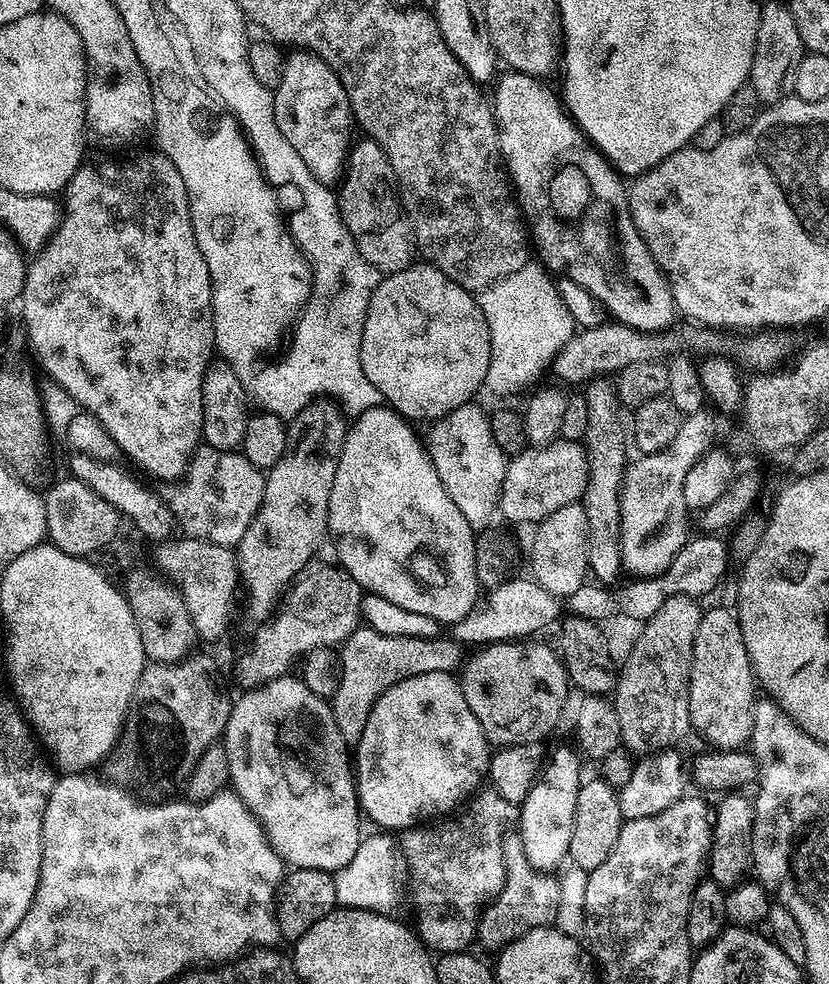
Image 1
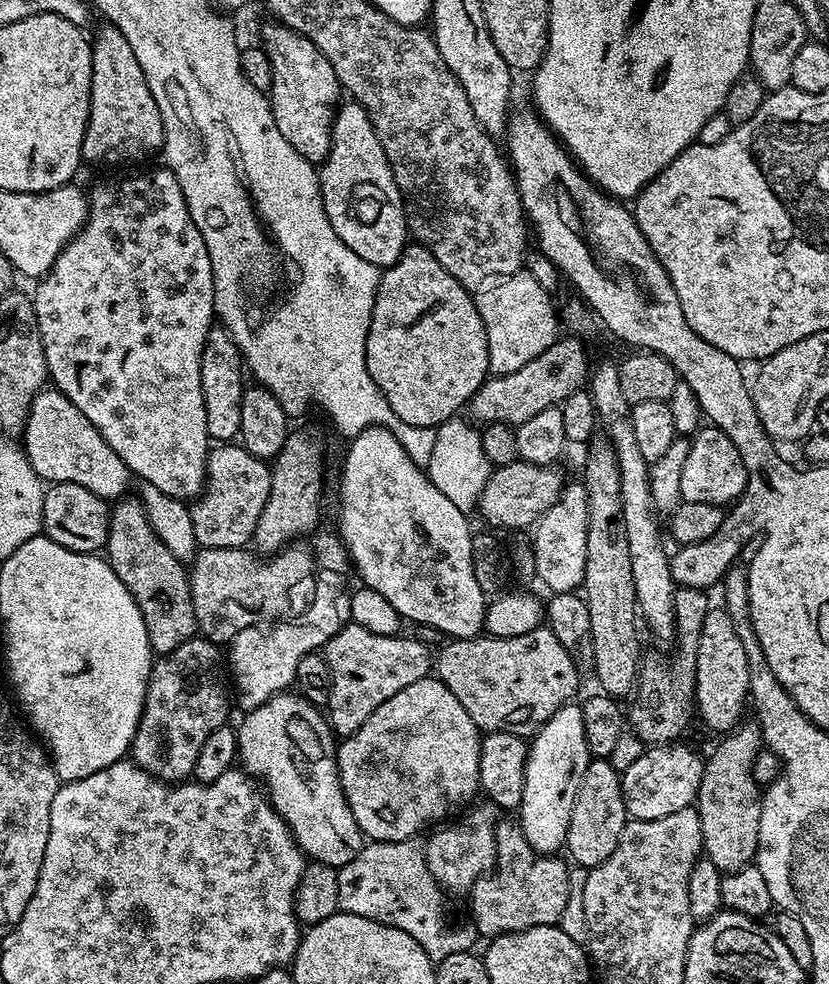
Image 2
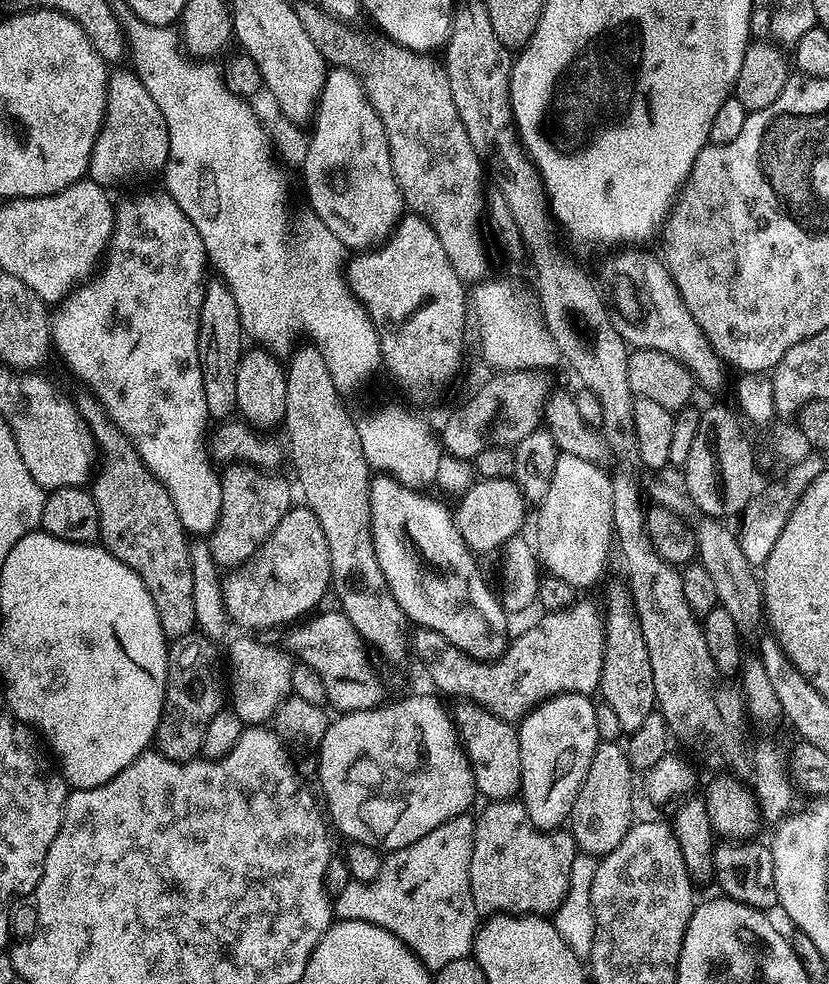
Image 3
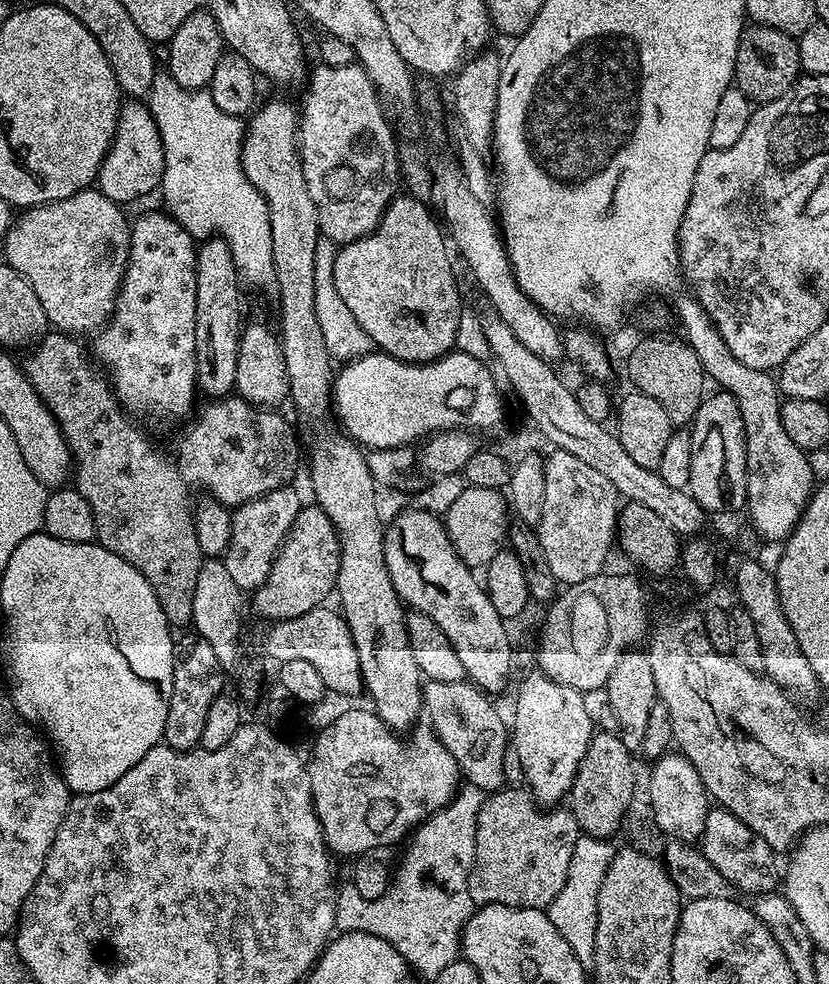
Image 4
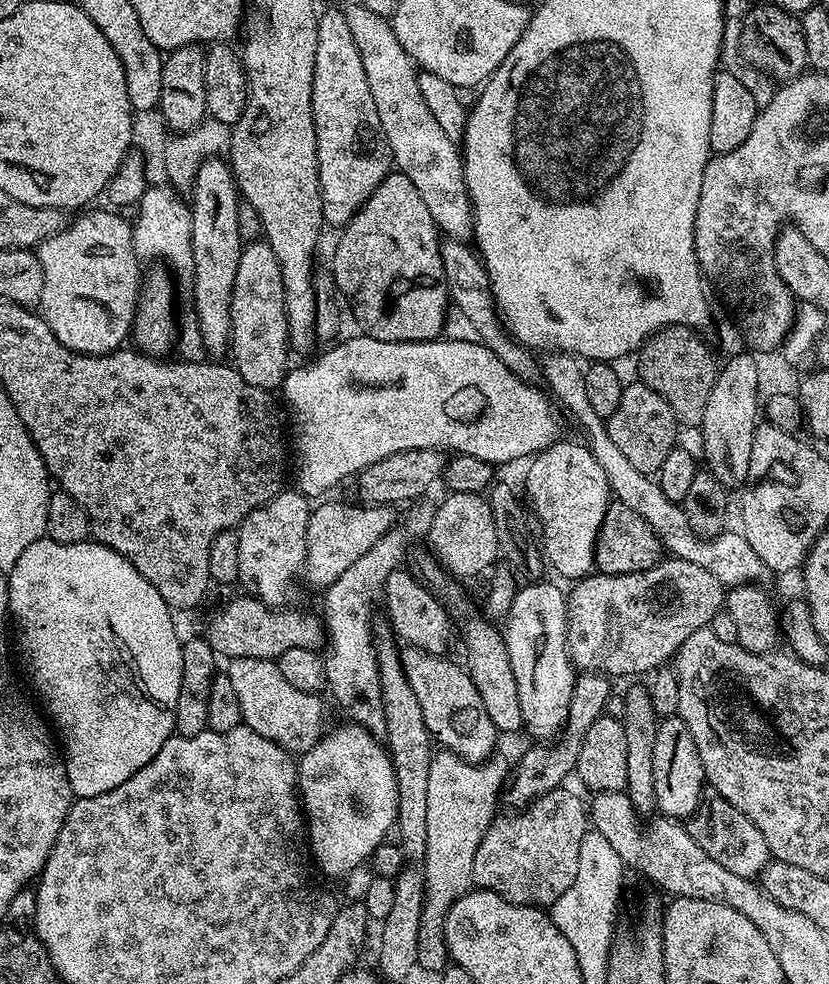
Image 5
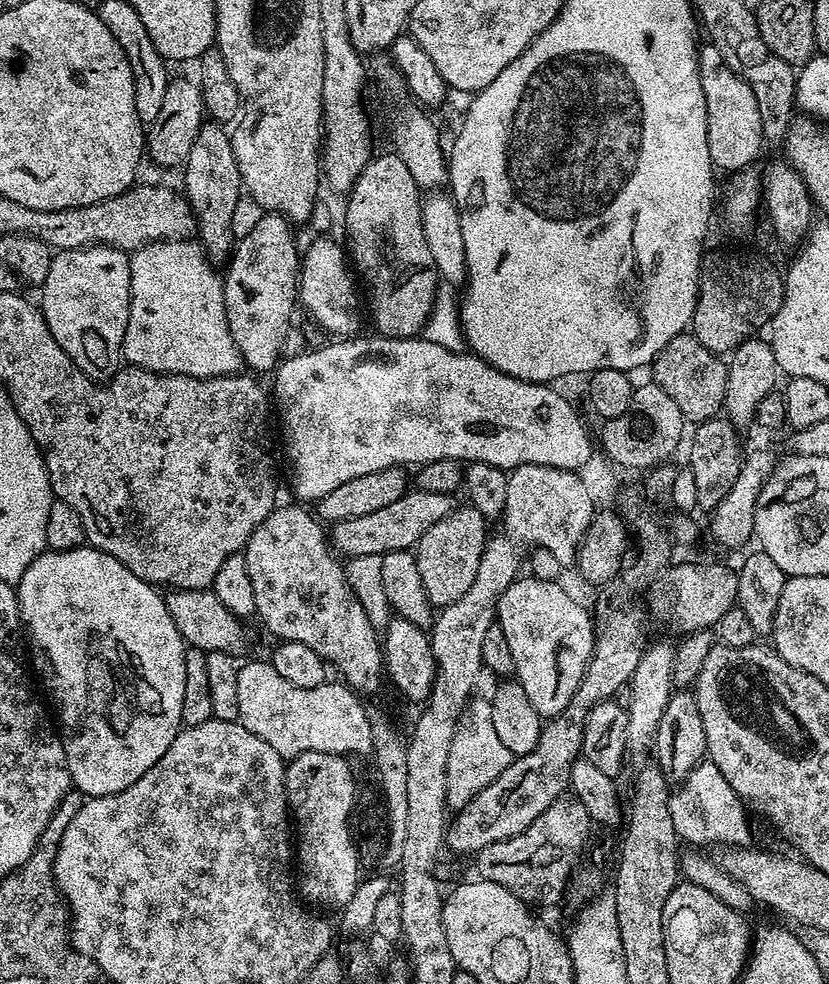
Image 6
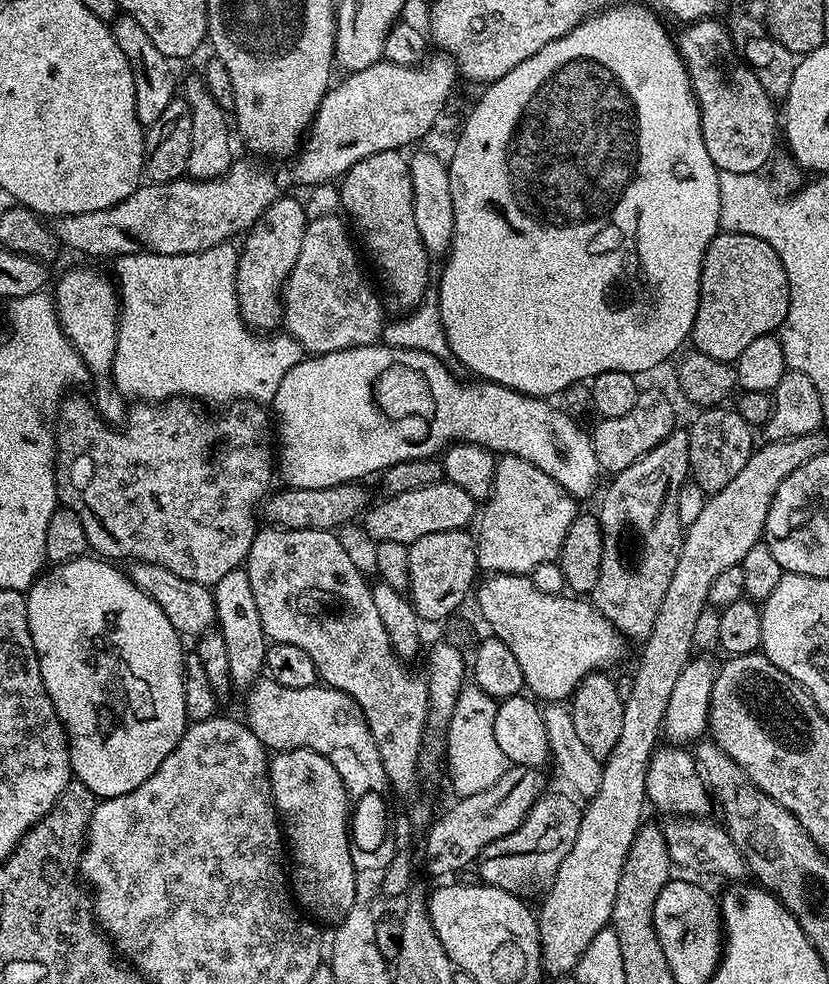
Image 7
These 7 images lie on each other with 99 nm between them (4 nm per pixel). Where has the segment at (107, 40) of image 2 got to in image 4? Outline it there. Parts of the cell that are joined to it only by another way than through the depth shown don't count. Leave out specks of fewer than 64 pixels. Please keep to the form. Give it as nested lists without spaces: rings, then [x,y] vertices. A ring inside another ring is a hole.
[[[128,98],[120,105],[112,145],[104,156],[94,184],[106,198],[115,204],[128,206],[131,200],[140,200],[159,189],[164,173],[164,143],[158,134],[158,122],[152,116],[147,103]]]

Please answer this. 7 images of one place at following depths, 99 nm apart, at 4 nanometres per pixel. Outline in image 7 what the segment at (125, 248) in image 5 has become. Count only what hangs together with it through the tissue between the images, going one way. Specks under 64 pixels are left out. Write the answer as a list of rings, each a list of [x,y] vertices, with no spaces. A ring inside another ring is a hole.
[[[72,268],[56,284],[56,314],[66,338],[76,347],[91,373],[98,378],[112,376],[120,329],[120,297],[115,283],[96,268]]]

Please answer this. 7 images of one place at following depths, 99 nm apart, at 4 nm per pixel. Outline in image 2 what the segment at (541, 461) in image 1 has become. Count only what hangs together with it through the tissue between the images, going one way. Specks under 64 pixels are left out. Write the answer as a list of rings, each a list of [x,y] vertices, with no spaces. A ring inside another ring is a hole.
[[[516,460],[501,468],[496,468],[492,477],[482,490],[478,505],[479,515],[484,515],[490,523],[500,523],[504,528],[524,528],[535,525],[554,502],[558,502],[564,491],[566,477],[559,472],[559,467],[547,464],[528,464],[524,460]]]

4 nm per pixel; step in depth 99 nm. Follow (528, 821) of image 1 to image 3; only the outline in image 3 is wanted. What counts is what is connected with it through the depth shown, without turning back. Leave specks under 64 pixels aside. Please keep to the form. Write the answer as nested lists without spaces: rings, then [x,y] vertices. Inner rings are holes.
[[[561,692],[543,700],[519,721],[522,774],[518,796],[536,828],[556,830],[563,825],[560,824],[563,820],[565,823],[571,817],[582,778],[586,778],[586,770],[590,770],[590,758],[594,758],[594,750],[601,743],[594,722],[595,713],[592,696]]]

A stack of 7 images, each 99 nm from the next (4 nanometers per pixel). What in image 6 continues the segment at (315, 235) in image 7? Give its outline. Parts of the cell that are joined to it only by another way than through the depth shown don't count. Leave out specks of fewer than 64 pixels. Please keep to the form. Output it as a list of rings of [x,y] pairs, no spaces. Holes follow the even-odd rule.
[[[316,238],[316,241],[309,246],[308,252],[303,253],[300,271],[298,273],[298,300],[322,327],[328,332],[333,332],[333,337],[348,338],[353,334],[359,333],[360,328],[360,300],[362,304],[362,296],[356,293],[356,284],[358,288],[358,280],[354,275],[353,269],[350,267],[349,257],[346,255],[345,249],[335,244],[332,238]]]

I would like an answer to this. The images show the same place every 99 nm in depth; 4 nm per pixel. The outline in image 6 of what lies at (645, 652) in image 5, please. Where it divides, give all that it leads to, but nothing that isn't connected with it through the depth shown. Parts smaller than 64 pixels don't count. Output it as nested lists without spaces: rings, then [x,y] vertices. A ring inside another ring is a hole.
[[[680,564],[675,568],[675,566],[669,567],[667,570],[660,573],[659,576],[655,577],[651,581],[650,587],[647,589],[648,592],[648,604],[646,600],[646,608],[649,613],[652,612],[660,620],[668,620],[672,616],[672,624],[674,627],[680,631],[680,634],[687,634],[689,632],[700,632],[703,630],[711,629],[720,619],[722,614],[726,614],[726,610],[737,607],[736,595],[738,594],[738,578],[736,577],[737,569],[735,567],[727,568],[724,564]]]

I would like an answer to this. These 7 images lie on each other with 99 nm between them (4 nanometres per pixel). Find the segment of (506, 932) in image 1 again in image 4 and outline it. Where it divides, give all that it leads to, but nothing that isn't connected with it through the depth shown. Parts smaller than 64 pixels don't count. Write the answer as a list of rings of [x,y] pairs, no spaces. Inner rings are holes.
[[[505,786],[485,799],[476,819],[476,857],[470,870],[468,885],[473,905],[501,904],[515,908],[547,909],[558,890],[566,886],[566,874],[570,870],[570,858],[574,858],[574,842],[582,834],[574,814],[564,806],[545,810],[537,804],[527,787]]]

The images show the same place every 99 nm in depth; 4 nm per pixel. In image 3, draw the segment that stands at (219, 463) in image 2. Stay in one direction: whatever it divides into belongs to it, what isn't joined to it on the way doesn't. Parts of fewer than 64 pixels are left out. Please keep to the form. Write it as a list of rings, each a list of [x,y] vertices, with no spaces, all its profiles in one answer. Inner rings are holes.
[[[232,462],[227,465],[228,469],[223,469],[220,485],[222,486],[222,510],[220,511],[220,517],[218,518],[218,522],[214,526],[214,530],[207,537],[207,543],[210,548],[210,554],[213,555],[213,561],[218,565],[221,569],[231,570],[241,564],[244,563],[245,560],[249,560],[253,554],[255,554],[259,548],[262,546],[262,542],[267,536],[274,530],[274,526],[278,526],[278,522],[282,522],[282,518],[284,515],[288,513],[289,508],[293,507],[294,500],[292,500],[292,488],[293,485],[290,483],[288,485],[288,480],[284,476],[275,476],[272,472],[259,472],[257,465],[252,462]]]

